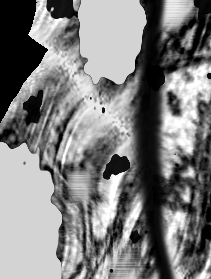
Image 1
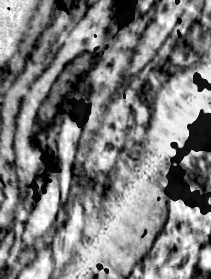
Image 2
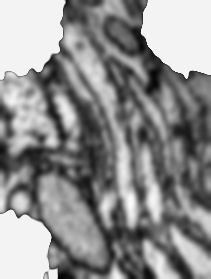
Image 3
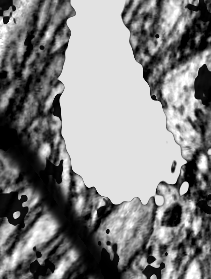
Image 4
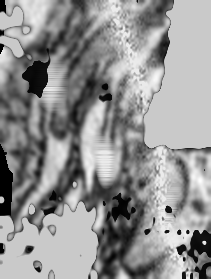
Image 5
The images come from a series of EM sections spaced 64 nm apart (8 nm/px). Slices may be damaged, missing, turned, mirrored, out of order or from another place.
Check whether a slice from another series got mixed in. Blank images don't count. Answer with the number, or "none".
none

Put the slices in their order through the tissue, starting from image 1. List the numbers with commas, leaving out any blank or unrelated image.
1, 2, 5, 4, 3

